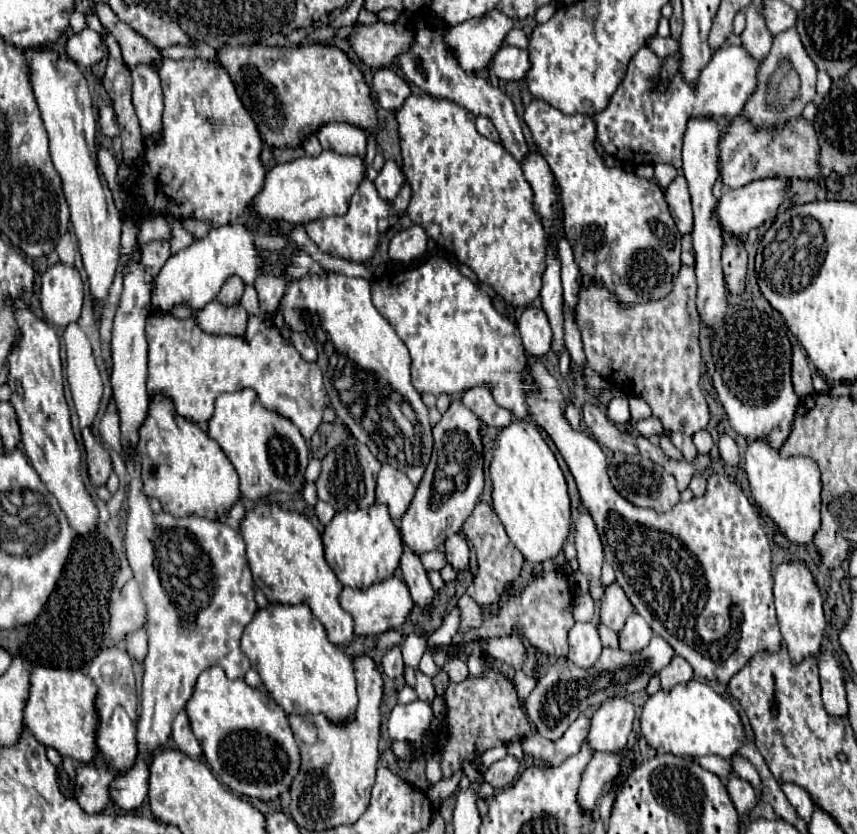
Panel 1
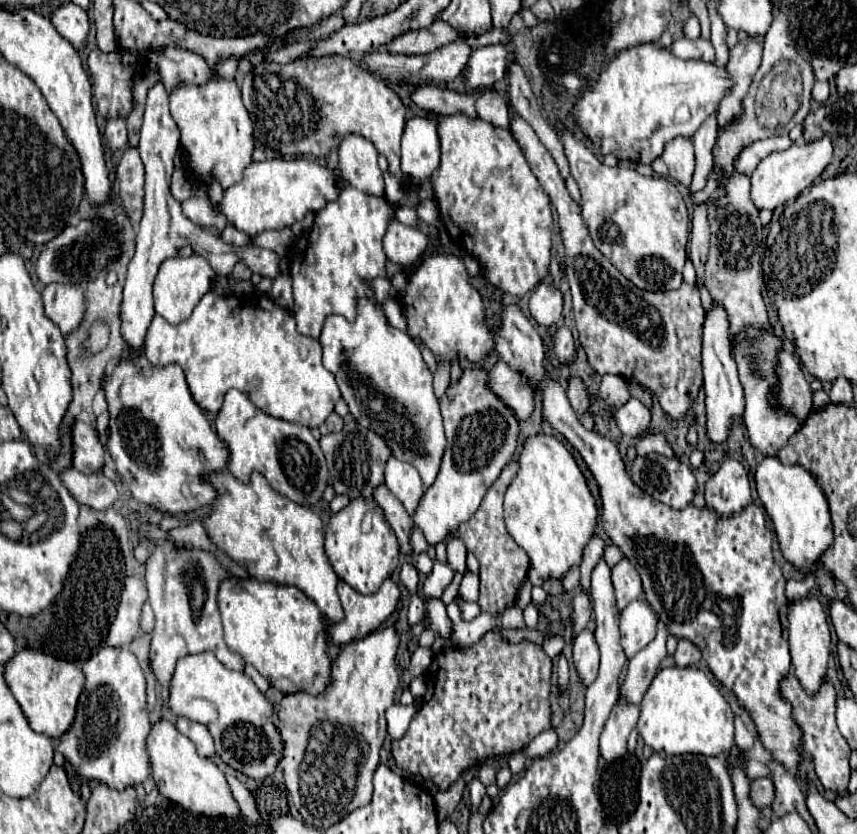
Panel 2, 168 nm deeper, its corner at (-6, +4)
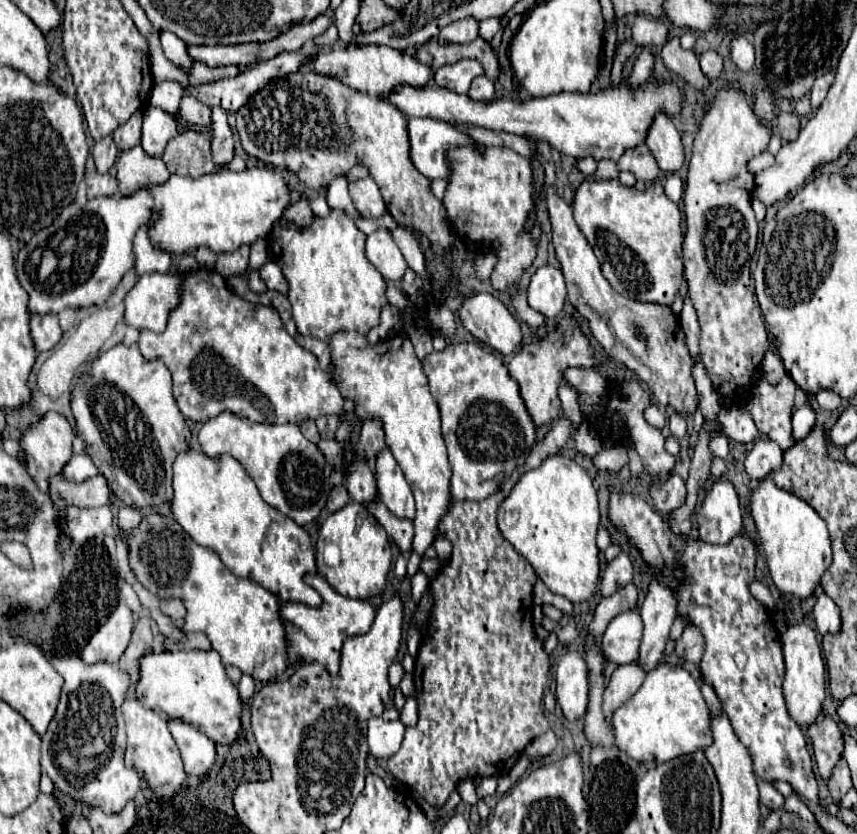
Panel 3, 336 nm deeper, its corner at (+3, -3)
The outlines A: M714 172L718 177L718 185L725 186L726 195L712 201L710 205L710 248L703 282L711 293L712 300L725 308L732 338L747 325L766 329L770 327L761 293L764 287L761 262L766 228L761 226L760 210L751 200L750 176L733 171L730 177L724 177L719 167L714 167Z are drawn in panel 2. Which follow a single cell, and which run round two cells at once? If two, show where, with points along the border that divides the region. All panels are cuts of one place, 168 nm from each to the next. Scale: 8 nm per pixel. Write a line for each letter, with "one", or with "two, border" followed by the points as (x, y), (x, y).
A: one

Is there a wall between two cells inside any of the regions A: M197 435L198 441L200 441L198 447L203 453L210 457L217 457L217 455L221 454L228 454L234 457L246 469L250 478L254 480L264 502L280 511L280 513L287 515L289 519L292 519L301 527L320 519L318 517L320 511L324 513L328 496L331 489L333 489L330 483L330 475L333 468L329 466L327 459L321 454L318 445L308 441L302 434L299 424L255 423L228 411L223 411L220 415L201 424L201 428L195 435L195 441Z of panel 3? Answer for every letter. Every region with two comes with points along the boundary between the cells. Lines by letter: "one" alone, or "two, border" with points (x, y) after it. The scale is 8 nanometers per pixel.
A: one

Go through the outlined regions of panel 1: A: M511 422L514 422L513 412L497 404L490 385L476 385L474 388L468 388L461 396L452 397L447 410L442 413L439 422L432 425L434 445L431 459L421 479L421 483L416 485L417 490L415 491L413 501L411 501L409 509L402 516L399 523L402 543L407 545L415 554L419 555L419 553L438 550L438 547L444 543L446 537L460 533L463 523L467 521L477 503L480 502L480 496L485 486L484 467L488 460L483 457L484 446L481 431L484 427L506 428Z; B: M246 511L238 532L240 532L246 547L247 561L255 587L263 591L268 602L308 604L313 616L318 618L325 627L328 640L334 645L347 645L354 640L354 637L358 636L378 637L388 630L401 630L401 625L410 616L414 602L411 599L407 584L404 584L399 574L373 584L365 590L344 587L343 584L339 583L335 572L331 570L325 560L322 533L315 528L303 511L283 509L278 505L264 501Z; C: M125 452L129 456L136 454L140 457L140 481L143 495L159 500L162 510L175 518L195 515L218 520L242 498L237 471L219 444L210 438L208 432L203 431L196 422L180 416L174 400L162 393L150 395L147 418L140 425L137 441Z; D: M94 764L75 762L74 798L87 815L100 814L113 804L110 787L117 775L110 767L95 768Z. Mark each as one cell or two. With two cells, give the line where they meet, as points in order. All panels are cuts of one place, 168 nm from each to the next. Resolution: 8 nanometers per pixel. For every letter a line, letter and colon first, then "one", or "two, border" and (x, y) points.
A: two, border (461, 396), (461, 401), (480, 419), (484, 426)
B: two, border (343, 586), (338, 594), (338, 603), (352, 618), (354, 636)
C: one
D: one

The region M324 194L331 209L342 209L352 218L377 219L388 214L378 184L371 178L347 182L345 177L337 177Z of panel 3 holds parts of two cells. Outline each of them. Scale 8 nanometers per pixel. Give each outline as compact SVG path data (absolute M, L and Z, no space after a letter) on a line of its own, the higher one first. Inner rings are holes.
M337 177L328 184L327 190L324 191L326 202L331 209L342 209L350 217L356 218L359 216L356 211L348 190L349 182L345 177Z
M363 178L349 182L349 195L359 216L377 219L387 215L387 207L374 179Z

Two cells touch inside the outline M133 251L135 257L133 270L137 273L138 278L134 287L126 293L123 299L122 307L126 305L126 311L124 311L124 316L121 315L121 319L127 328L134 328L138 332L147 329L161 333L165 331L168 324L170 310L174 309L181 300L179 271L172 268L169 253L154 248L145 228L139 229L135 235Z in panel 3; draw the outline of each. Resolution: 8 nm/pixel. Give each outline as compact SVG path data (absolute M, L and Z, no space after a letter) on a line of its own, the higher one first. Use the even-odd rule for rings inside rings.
M139 229L133 241L134 268L137 276L159 273L169 273L173 269L171 265L171 255L167 252L154 248L148 238L147 229Z
M171 269L165 274L152 273L139 276L134 287L126 293L122 302L122 307L126 305L124 316L121 315L125 326L134 328L138 332L143 329L155 333L165 331L170 310L174 309L181 300L180 282L181 277L177 269Z

